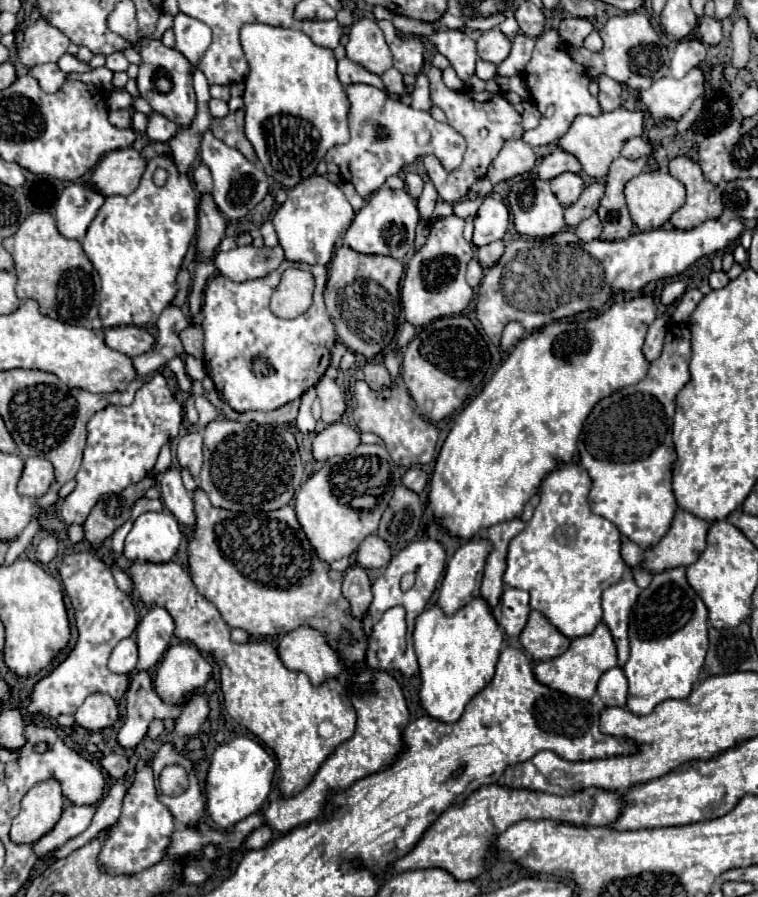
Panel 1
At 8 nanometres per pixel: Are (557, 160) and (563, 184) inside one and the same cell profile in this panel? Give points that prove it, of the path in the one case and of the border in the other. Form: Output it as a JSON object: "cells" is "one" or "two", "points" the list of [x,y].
{"cells":"two","points":[[550,182],[552,179],[558,177],[558,175],[563,175],[567,172],[579,176],[583,175]]}

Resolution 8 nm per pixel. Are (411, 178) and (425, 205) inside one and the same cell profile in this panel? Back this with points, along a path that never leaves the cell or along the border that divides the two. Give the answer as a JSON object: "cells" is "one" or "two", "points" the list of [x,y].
{"cells":"two","points":[[416,201],[420,198],[420,195],[422,194],[424,186],[424,177]]}

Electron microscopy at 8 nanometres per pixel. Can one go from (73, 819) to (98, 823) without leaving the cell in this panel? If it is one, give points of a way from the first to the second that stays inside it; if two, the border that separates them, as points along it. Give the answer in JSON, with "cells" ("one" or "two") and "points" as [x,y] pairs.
{"cells":"two","points":[[62,845],[90,827],[92,819],[98,810],[97,804]]}

